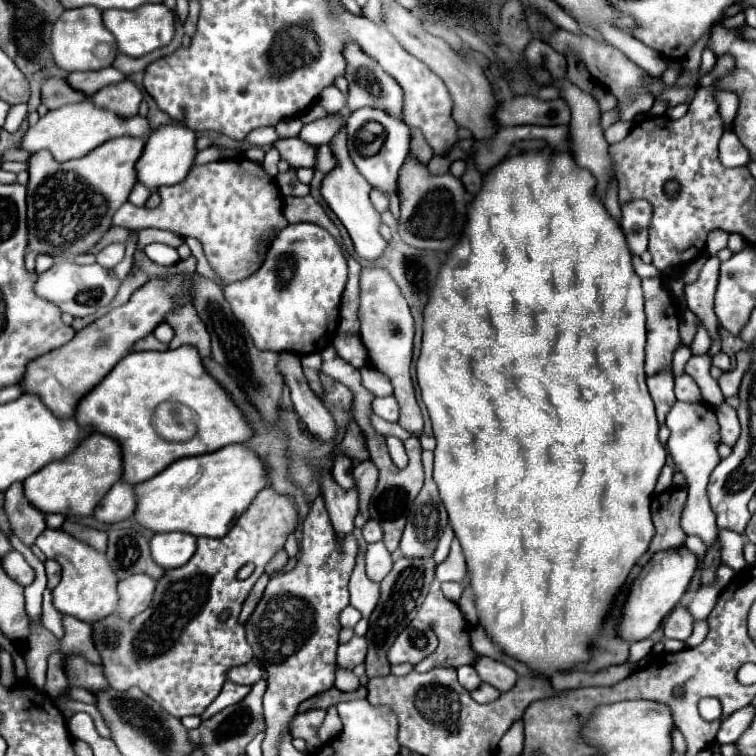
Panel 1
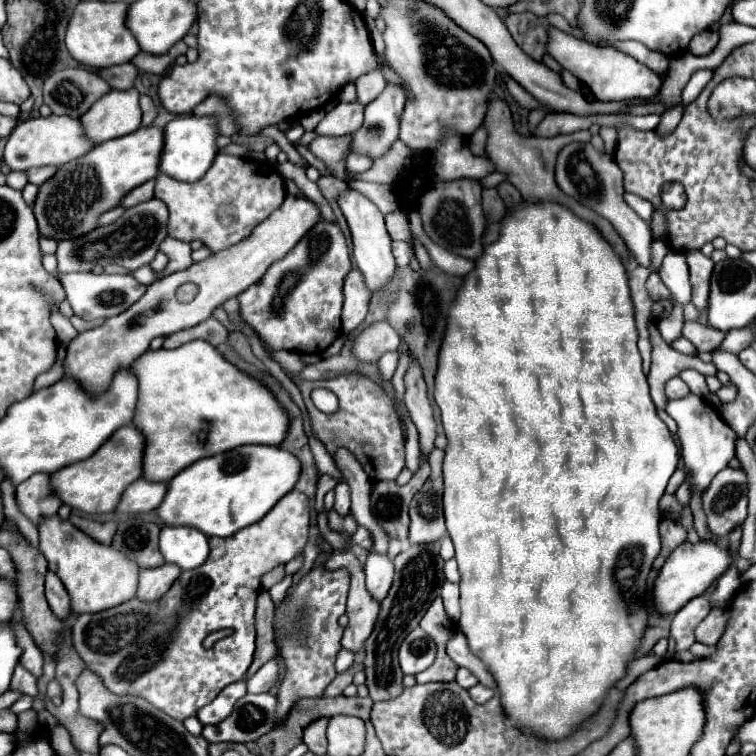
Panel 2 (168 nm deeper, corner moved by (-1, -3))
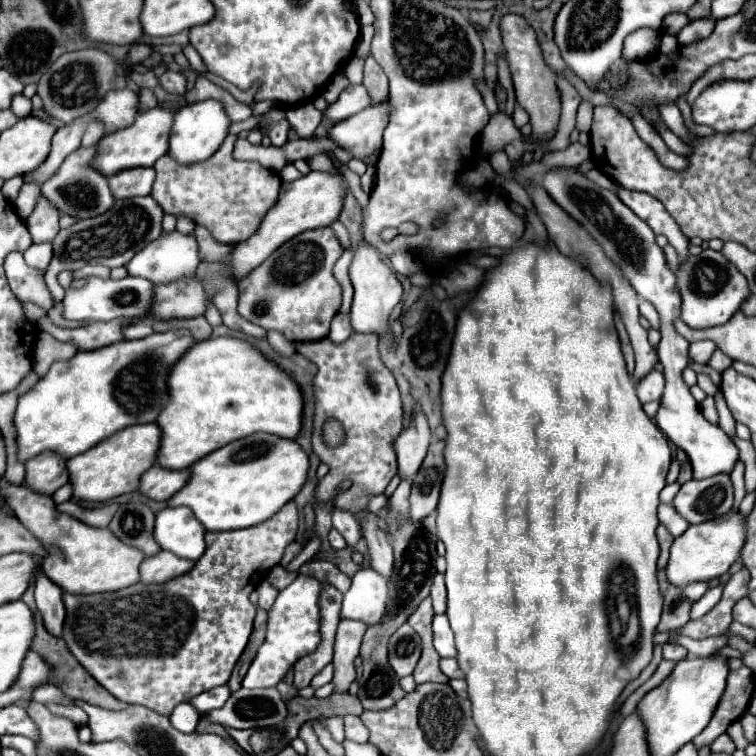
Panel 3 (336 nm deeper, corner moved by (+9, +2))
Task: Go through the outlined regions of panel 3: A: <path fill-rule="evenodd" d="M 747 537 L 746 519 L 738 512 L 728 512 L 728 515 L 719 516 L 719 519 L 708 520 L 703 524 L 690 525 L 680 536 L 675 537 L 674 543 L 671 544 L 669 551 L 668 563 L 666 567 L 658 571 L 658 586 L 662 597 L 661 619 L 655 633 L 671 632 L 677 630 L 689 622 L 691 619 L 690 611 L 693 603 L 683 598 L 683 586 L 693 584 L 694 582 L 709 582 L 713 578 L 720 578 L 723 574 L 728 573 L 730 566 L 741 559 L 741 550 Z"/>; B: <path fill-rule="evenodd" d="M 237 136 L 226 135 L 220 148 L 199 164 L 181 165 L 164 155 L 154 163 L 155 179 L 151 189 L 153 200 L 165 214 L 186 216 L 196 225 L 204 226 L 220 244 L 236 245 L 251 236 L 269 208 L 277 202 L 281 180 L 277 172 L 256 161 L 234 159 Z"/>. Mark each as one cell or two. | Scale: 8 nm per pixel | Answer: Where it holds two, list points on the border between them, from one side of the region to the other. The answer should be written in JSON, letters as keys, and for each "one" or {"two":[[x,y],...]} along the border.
{"A":{"two":[[665,568],[664,575],[666,580],[671,584],[682,587]]},"B":"one"}

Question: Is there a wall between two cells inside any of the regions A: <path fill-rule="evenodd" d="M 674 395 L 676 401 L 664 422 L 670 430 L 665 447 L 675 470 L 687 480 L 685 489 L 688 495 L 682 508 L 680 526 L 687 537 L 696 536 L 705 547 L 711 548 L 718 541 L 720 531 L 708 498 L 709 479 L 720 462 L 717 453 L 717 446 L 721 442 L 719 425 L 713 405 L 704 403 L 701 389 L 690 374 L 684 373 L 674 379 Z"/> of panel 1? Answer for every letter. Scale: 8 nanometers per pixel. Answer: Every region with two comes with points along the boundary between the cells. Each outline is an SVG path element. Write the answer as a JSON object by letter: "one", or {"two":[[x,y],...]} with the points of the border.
{"A":{"two":[[676,401],[690,402],[703,403]]}}

